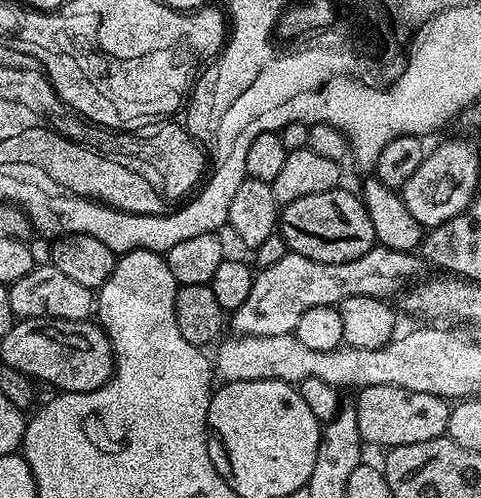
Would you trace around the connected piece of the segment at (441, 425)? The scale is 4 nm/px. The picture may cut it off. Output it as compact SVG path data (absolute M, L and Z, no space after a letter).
M365 385L354 398L360 440L365 446L425 443L448 432L450 405L445 398L426 391L406 391L397 385Z

